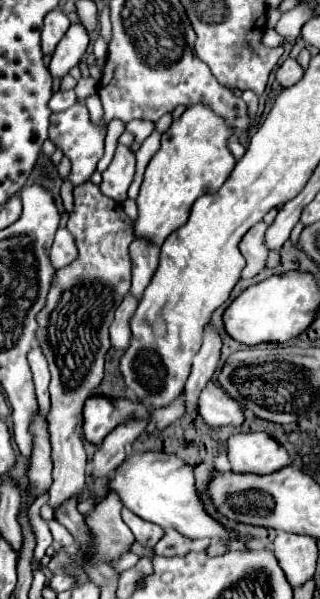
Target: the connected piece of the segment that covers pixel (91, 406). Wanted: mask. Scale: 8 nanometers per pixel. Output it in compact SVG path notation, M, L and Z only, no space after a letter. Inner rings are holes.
M89 397L85 401L85 439L93 445L101 445L101 441L117 427L119 421L129 419L129 415L139 415L139 405L129 401L129 399L119 399L119 411L115 409L113 401L107 397Z

